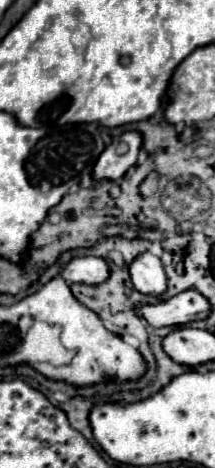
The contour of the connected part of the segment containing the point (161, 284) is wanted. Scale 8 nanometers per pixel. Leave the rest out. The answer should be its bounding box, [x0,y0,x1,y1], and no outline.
[129,252,167,296]

